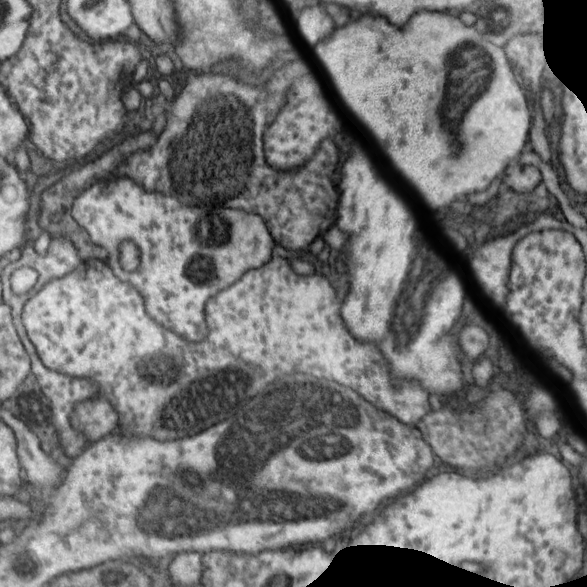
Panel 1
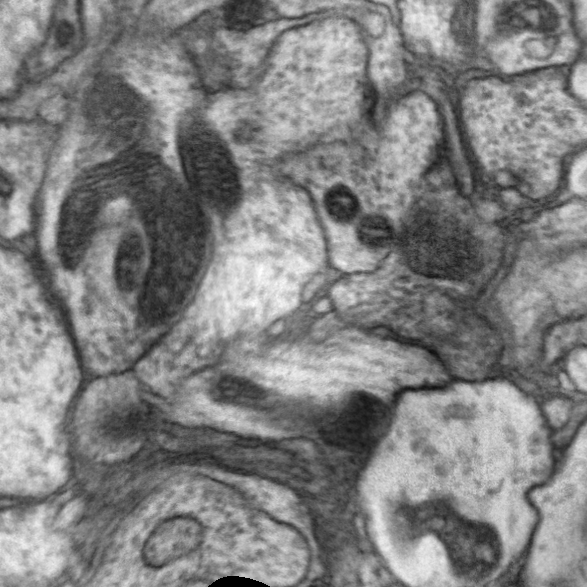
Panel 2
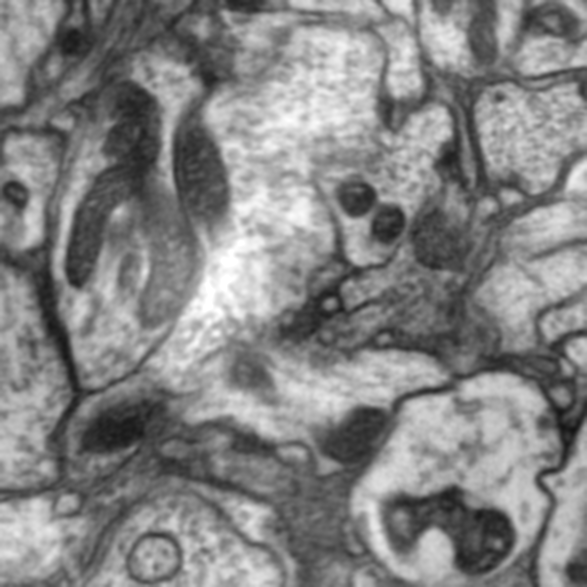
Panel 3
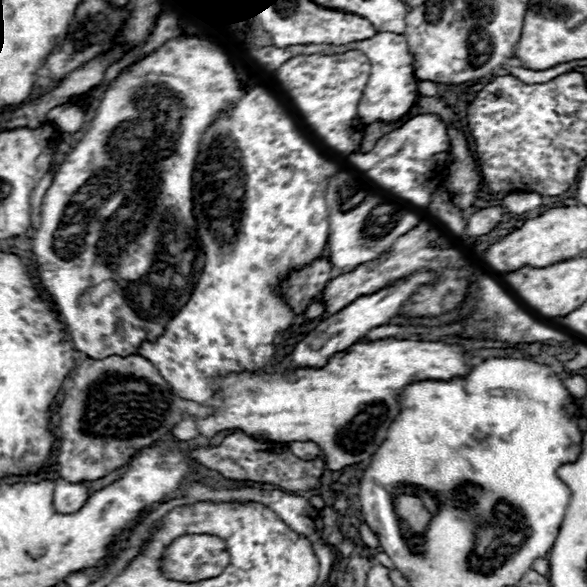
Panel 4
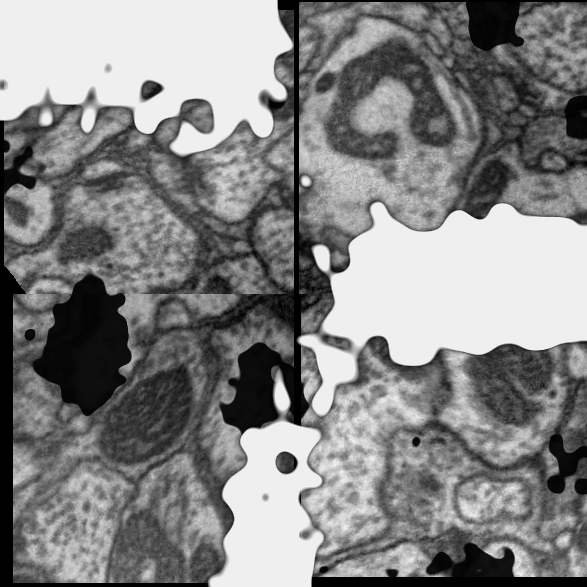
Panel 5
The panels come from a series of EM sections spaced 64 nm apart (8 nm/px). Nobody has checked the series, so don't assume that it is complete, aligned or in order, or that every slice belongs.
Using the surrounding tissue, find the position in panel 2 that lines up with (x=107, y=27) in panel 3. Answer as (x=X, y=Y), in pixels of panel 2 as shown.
(x=103, y=27)

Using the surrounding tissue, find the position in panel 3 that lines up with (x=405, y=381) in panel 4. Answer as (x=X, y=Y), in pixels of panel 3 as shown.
(x=405, y=390)

